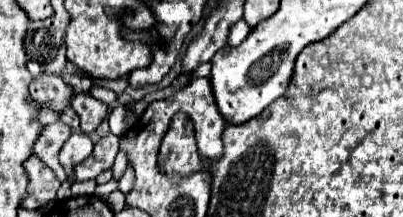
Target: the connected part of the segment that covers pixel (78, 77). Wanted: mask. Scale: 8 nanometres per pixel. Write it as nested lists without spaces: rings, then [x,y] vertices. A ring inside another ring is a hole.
[[[66,63],[62,75],[66,75],[66,83],[70,83],[74,87],[74,93],[88,93],[90,87],[94,85],[94,79],[82,71],[78,71],[78,67],[74,67],[74,63]]]

